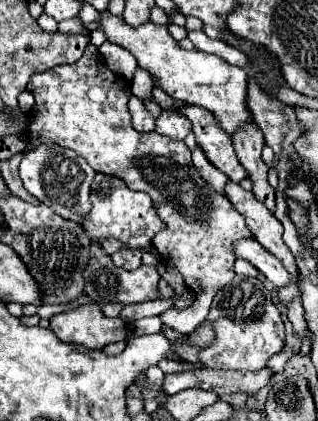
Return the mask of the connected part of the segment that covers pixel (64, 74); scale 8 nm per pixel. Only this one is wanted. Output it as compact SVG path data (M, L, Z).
M92 43L74 65L60 65L34 73L28 91L36 99L30 111L28 149L36 147L40 141L48 145L58 143L84 157L94 171L114 175L126 181L132 191L144 191L152 197L154 209L166 225L164 231L154 235L152 245L162 261L182 273L184 283L194 293L194 303L190 307L182 311L168 309L160 318L164 325L180 333L194 331L194 327L206 319L214 293L234 277L234 245L240 239L252 237L242 215L198 175L184 141L178 143L156 131L134 131L128 113L128 81L96 61L96 47Z

